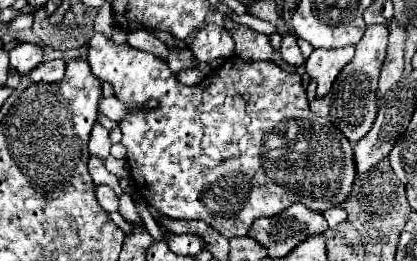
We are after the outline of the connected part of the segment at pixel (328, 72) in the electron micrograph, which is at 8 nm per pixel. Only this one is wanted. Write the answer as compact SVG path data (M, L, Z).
M344 47L344 49L318 49L306 59L306 73L316 81L316 97L322 99L332 83L336 81L338 73L346 63L350 63L354 57L354 47Z

